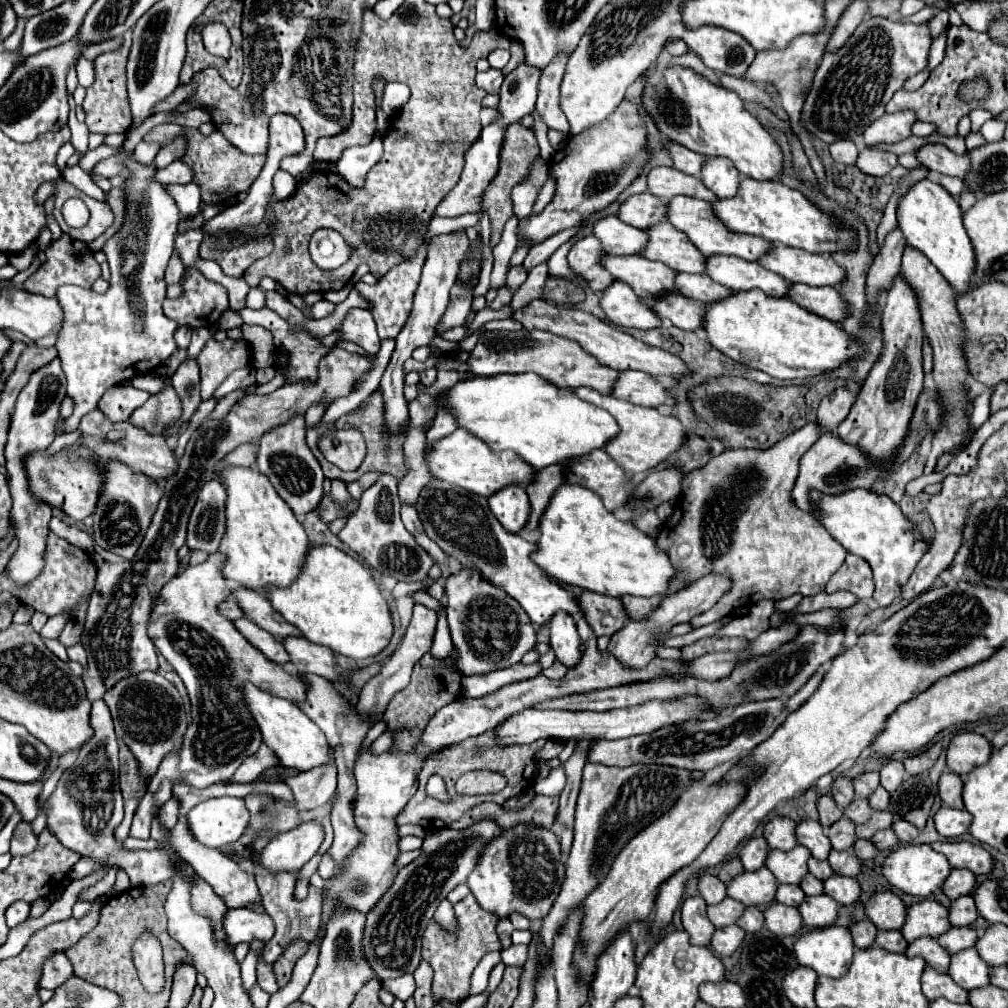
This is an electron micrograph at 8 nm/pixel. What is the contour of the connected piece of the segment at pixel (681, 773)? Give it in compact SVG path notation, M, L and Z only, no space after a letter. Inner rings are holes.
M587 763L581 777L581 791L577 799L575 813L575 841L571 847L571 855L567 861L565 881L561 885L559 897L553 903L549 915L541 921L537 929L537 937L541 937L541 945L549 949L549 965L553 965L553 943L557 933L565 927L567 915L573 913L585 897L601 885L607 877L617 853L639 833L645 825L663 817L681 793L685 793L687 785L693 783L693 771L673 769L669 765L633 765L633 767L613 767L598 763ZM619 801L619 809L613 809Z

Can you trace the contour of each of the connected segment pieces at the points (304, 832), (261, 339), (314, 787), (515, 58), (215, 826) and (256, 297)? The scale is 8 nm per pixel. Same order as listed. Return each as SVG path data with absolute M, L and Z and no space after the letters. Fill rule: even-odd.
M305 821L303 825L273 837L265 849L257 853L255 863L269 869L269 873L295 873L319 851L323 837L323 827L317 821Z
M241 325L243 339L255 349L255 367L271 367L275 363L275 345L273 345L273 335L265 327L259 325Z
M329 749L329 761L317 769L309 769L297 777L283 779L295 795L297 811L305 813L309 809L325 805L337 789L337 767L333 761L333 749Z
M511 41L509 51L511 51L511 61L509 61L509 65L505 65L505 69L503 69L505 75L507 75L509 71L513 71L513 67L517 67L517 65L525 59L525 49L523 49L523 43L521 43L521 41Z
M219 797L195 805L187 821L189 831L201 845L225 847L243 835L249 823L249 811L243 799Z
M251 289L249 295L247 295L247 307L251 307L251 309L261 309L263 305L265 305L263 291L261 291L261 289Z

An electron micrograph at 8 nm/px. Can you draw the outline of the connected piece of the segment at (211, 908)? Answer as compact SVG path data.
M201 879L197 881L197 887L191 891L193 893L193 909L201 915L207 915L213 919L213 925L215 925L215 933L219 939L227 939L225 933L223 933L223 927L221 927L221 919L223 919L223 913L225 913L225 903L221 899L217 899L217 895L213 893L213 889L203 883Z

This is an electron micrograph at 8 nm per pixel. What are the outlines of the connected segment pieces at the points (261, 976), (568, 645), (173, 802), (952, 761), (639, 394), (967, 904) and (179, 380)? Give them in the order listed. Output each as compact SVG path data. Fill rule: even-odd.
M259 957L259 963L257 963L257 983L259 983L259 987L261 987L263 991L267 991L269 995L273 995L273 993L279 989L277 983L275 983L275 975L273 975L271 965L265 965L265 963L261 961L261 957Z
M555 613L549 621L549 629L551 629L551 649L555 651L557 659L567 667L579 663L581 641L573 617L569 617L569 613Z
M171 797L163 809L161 809L161 823L167 827L167 829L173 829L173 825L177 823L177 817L179 817L179 801L177 797Z
M959 733L951 739L947 749L947 767L957 775L965 777L977 765L985 765L993 753L993 745L977 733Z
M619 371L611 395L643 407L659 407L673 403L667 391L657 385L651 375L641 371Z
M971 895L955 899L949 907L949 921L953 927L967 927L967 925L975 923L977 917L979 917L977 905L975 905Z
M197 359L193 361L183 361L179 369L173 375L173 389L179 391L179 397L183 401L183 417L181 423L177 423L173 429L169 429L169 435L177 435L181 425L189 421L193 411L197 409L201 397L199 397L199 369L197 369Z

